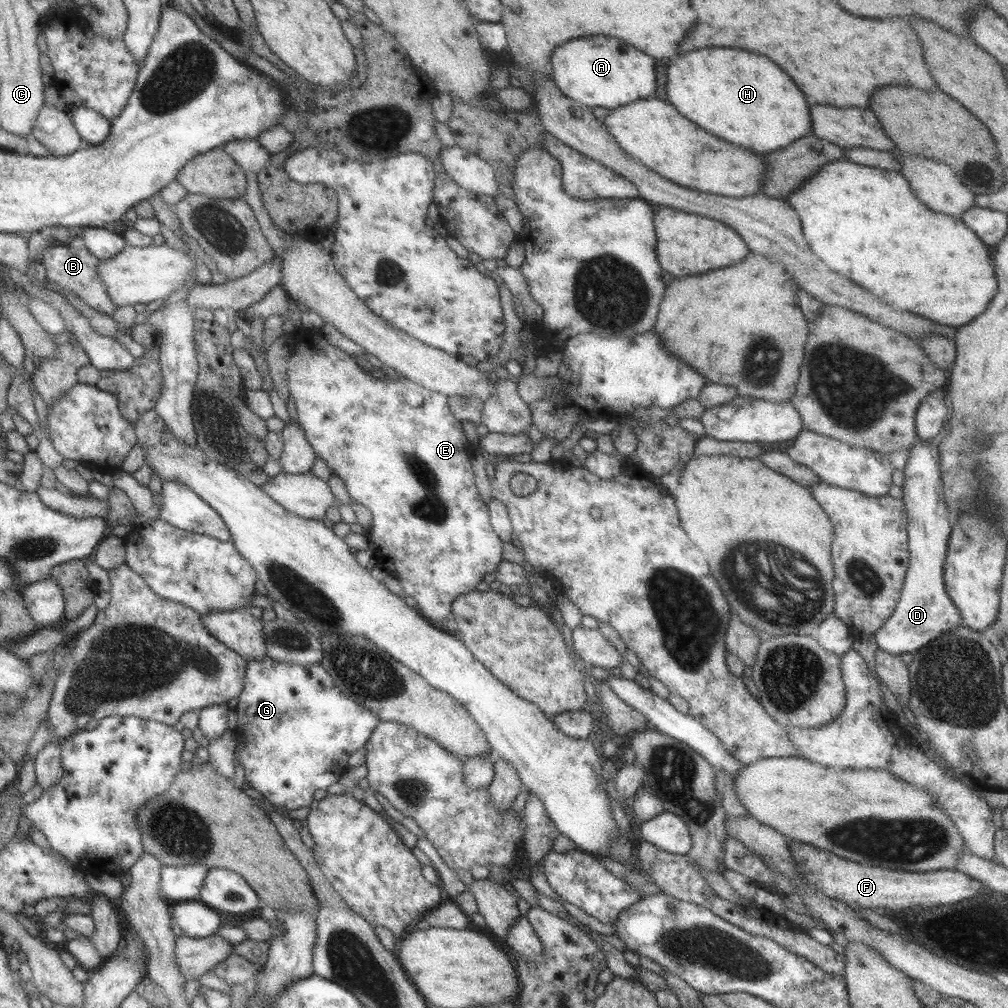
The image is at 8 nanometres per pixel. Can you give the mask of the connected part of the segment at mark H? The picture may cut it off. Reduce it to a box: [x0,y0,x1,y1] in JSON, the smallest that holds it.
[668,48,811,152]

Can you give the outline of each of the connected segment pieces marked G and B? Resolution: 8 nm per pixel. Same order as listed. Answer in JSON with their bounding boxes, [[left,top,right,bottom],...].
[[232,657,381,810],[40,244,118,315]]

